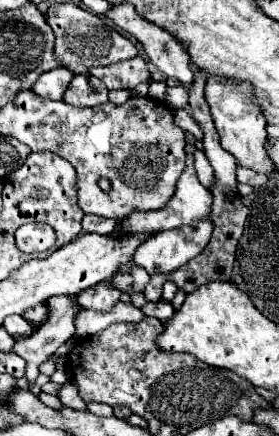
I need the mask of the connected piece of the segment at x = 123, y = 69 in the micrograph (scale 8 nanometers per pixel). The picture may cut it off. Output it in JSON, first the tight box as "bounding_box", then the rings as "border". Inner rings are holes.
{"bounding_box":[90,55,150,91],"border":[[[140,55],[134,59],[126,59],[106,67],[94,67],[90,73],[106,83],[108,89],[128,89],[132,91],[136,85],[150,81],[150,71],[146,59]]]}

